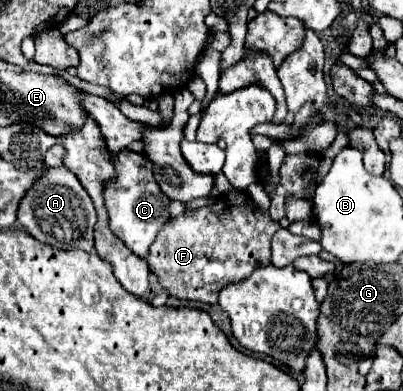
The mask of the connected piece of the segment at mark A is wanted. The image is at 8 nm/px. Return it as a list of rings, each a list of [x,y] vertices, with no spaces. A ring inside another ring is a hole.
[[[65,166],[57,168],[45,168],[43,174],[37,178],[33,188],[27,190],[23,200],[19,202],[17,210],[17,222],[39,242],[61,248],[61,250],[85,250],[93,252],[93,226],[97,222],[93,202],[89,194],[85,194],[85,188],[77,178],[71,174],[71,170],[65,170]]]

